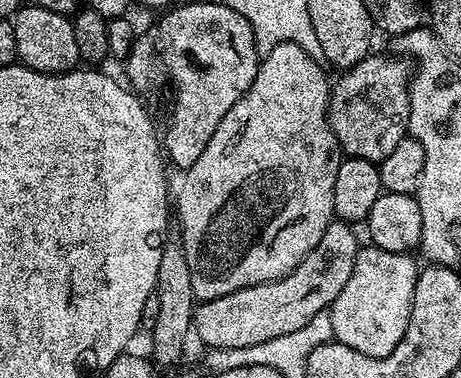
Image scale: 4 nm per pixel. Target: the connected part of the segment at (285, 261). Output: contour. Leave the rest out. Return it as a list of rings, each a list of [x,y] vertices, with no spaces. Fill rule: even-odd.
[[[284,41],[276,45],[270,53],[264,54],[249,90],[237,100],[235,107],[231,107],[231,111],[227,111],[227,115],[223,115],[223,123],[215,127],[211,143],[203,147],[203,155],[199,155],[199,159],[195,159],[195,163],[191,163],[191,167],[184,170],[182,177],[185,178],[181,181],[181,190],[178,193],[176,190],[175,193],[175,221],[176,224],[177,221],[181,224],[179,240],[187,255],[187,267],[191,267],[191,287],[198,302],[210,301],[219,295],[231,295],[231,291],[285,277],[292,269],[299,267],[299,263],[303,263],[303,259],[313,250],[315,243],[323,239],[330,221],[334,220],[335,175],[339,175],[343,154],[329,126],[331,77],[325,74],[324,68],[326,69],[326,66],[320,60],[307,55],[307,51],[303,51],[303,47],[295,43]]]

